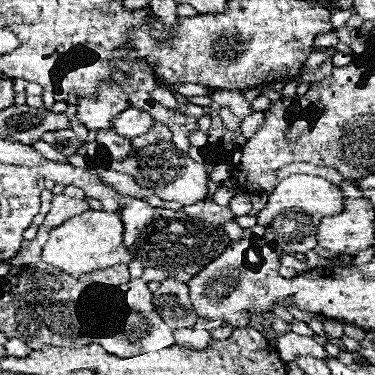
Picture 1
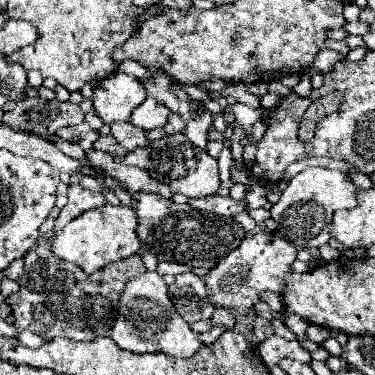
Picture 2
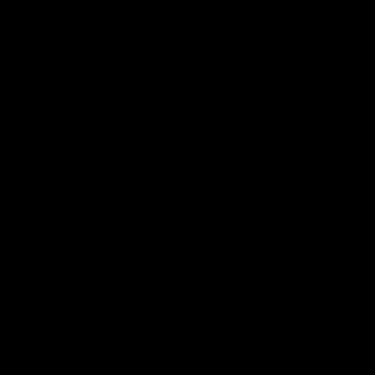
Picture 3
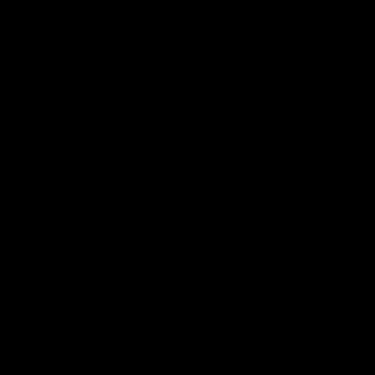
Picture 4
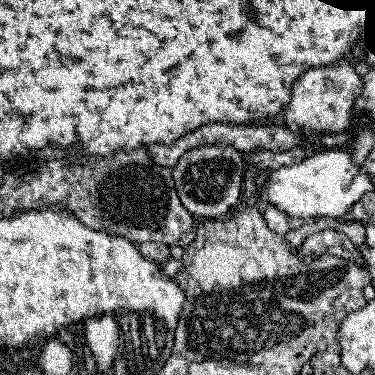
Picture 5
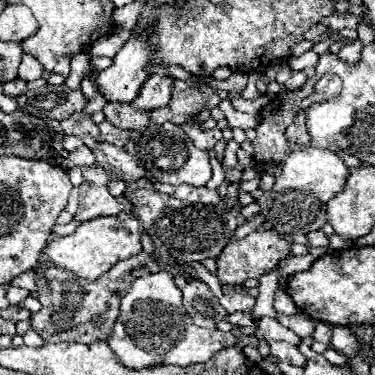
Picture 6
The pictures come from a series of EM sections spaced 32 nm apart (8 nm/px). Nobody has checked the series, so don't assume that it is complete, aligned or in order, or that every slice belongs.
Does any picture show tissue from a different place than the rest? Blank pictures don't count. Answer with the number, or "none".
5

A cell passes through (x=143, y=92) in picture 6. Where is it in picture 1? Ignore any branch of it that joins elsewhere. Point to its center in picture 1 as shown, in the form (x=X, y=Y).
(x=132, y=123)

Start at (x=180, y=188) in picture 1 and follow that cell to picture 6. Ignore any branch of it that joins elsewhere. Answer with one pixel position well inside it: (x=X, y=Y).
(x=167, y=152)

